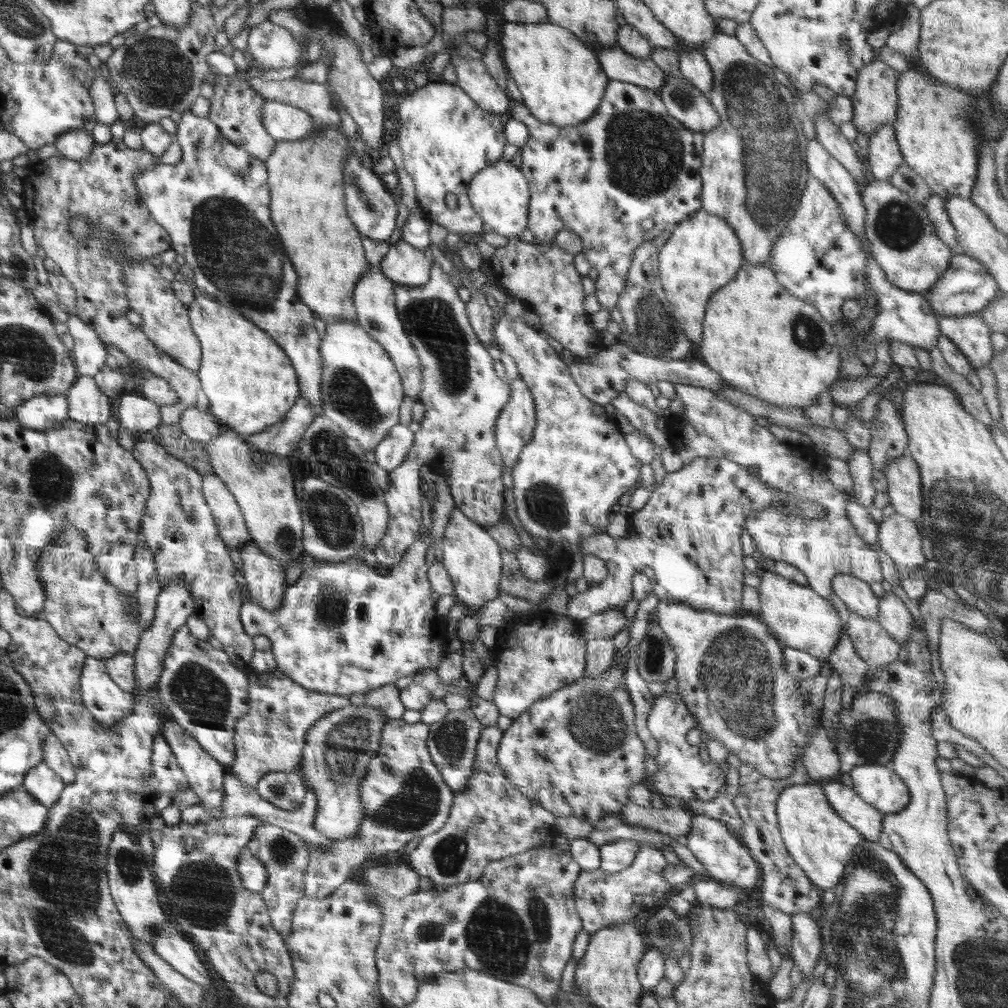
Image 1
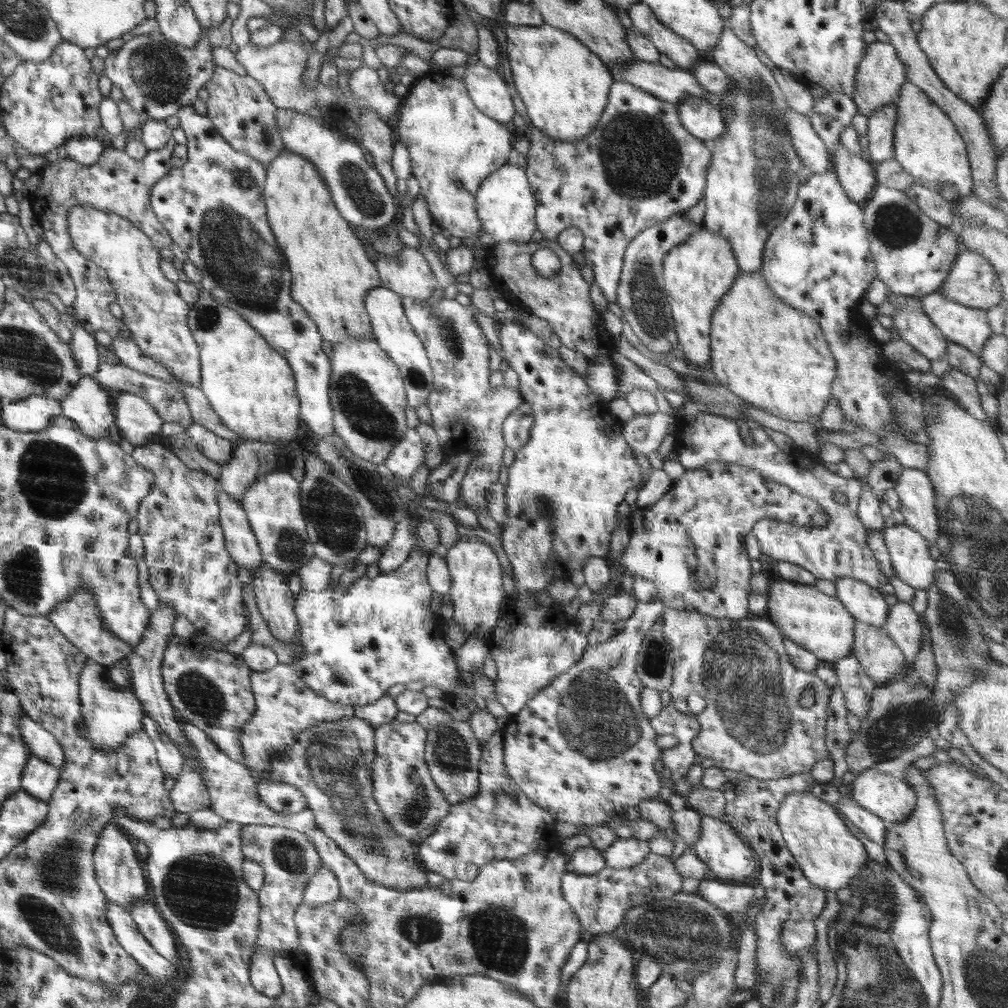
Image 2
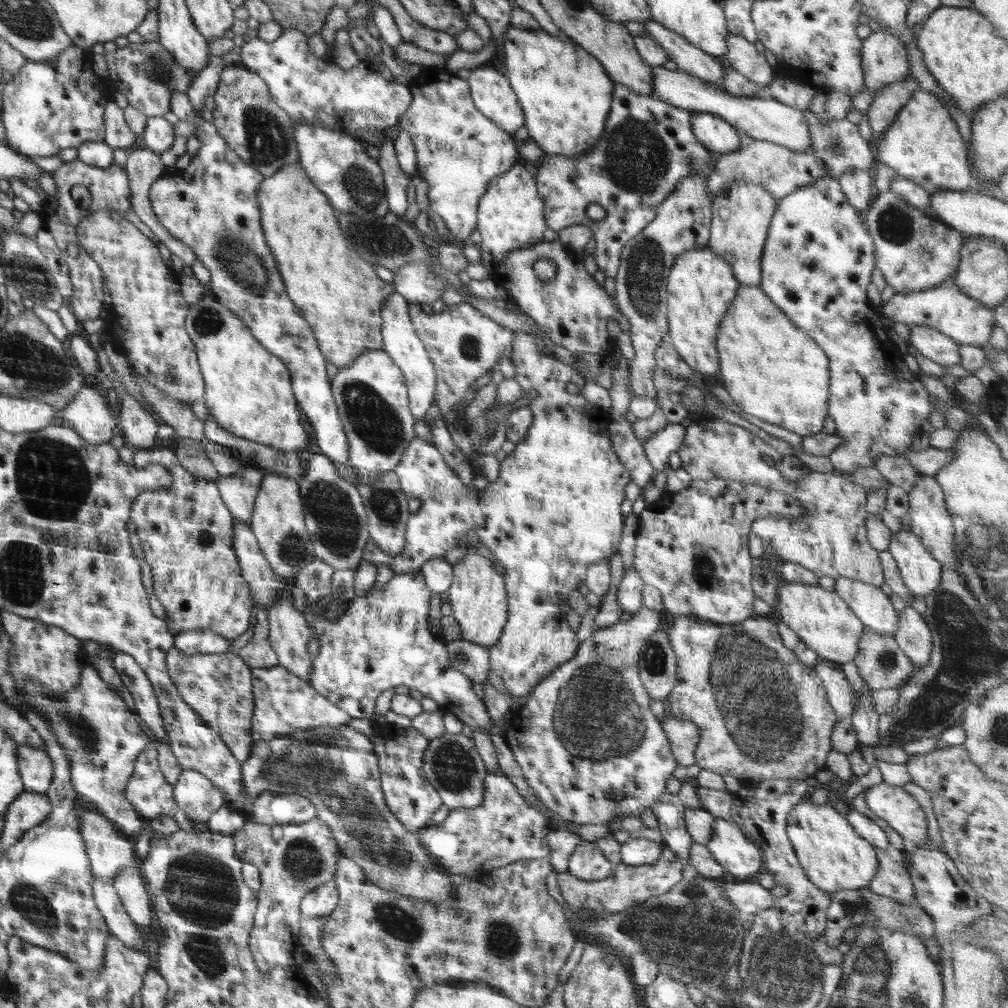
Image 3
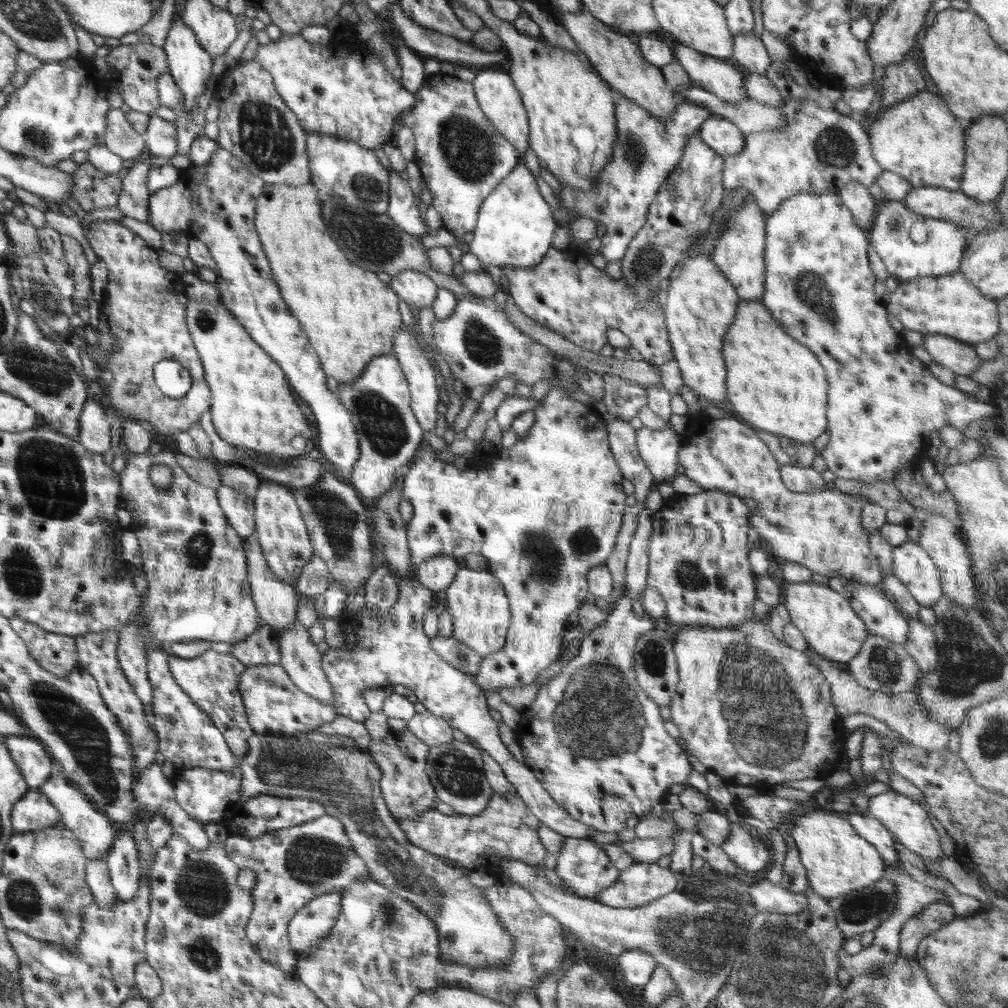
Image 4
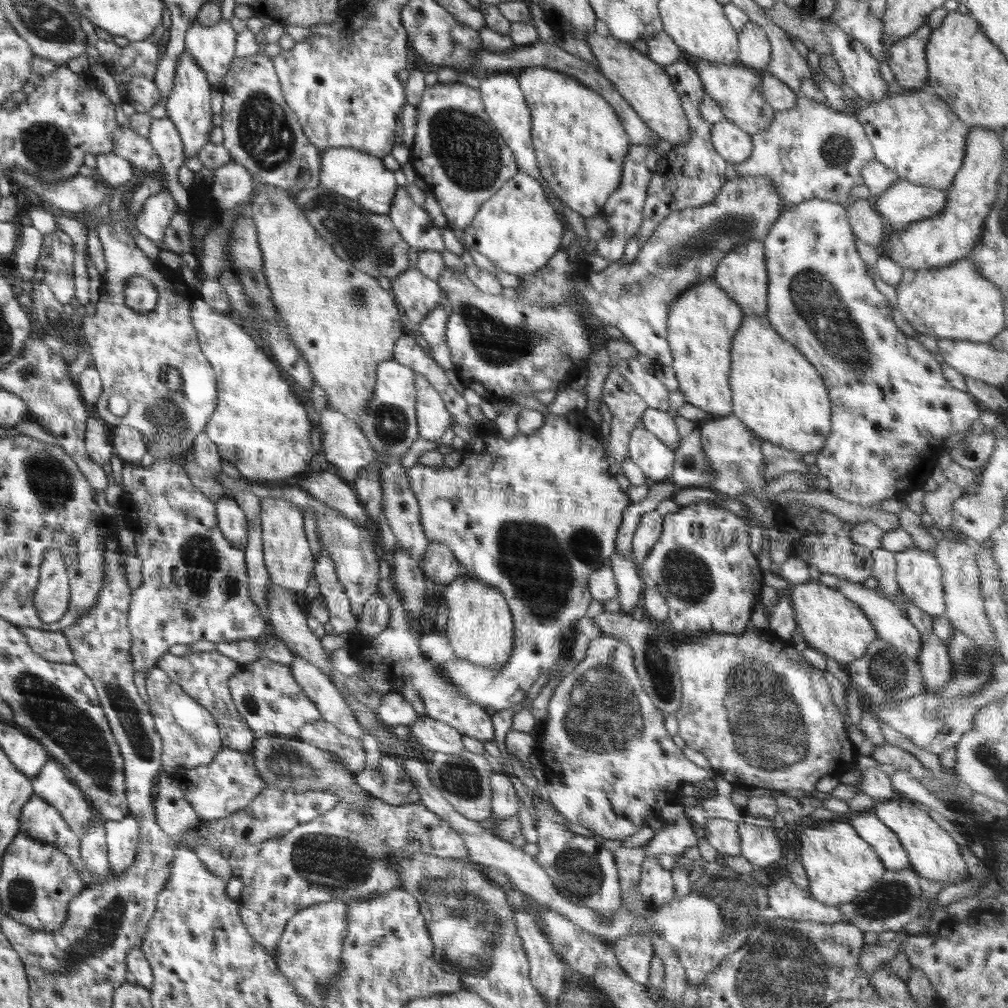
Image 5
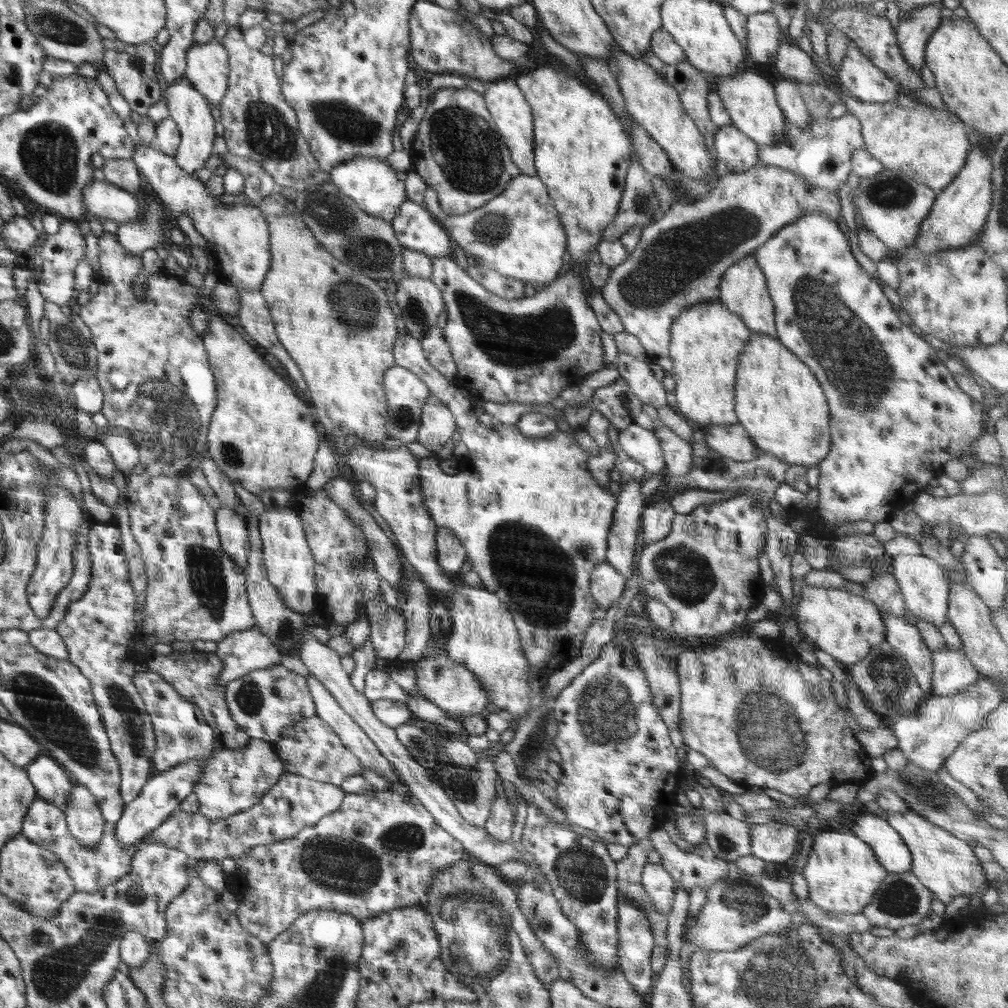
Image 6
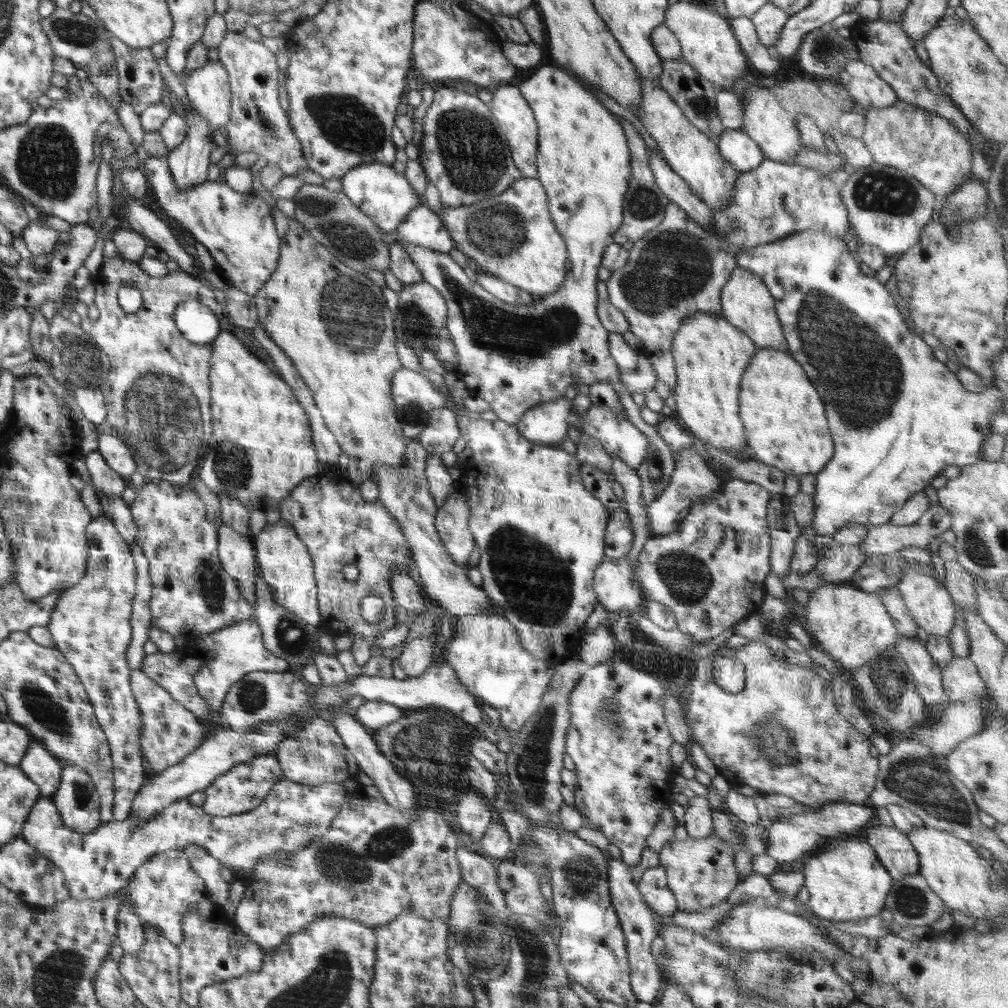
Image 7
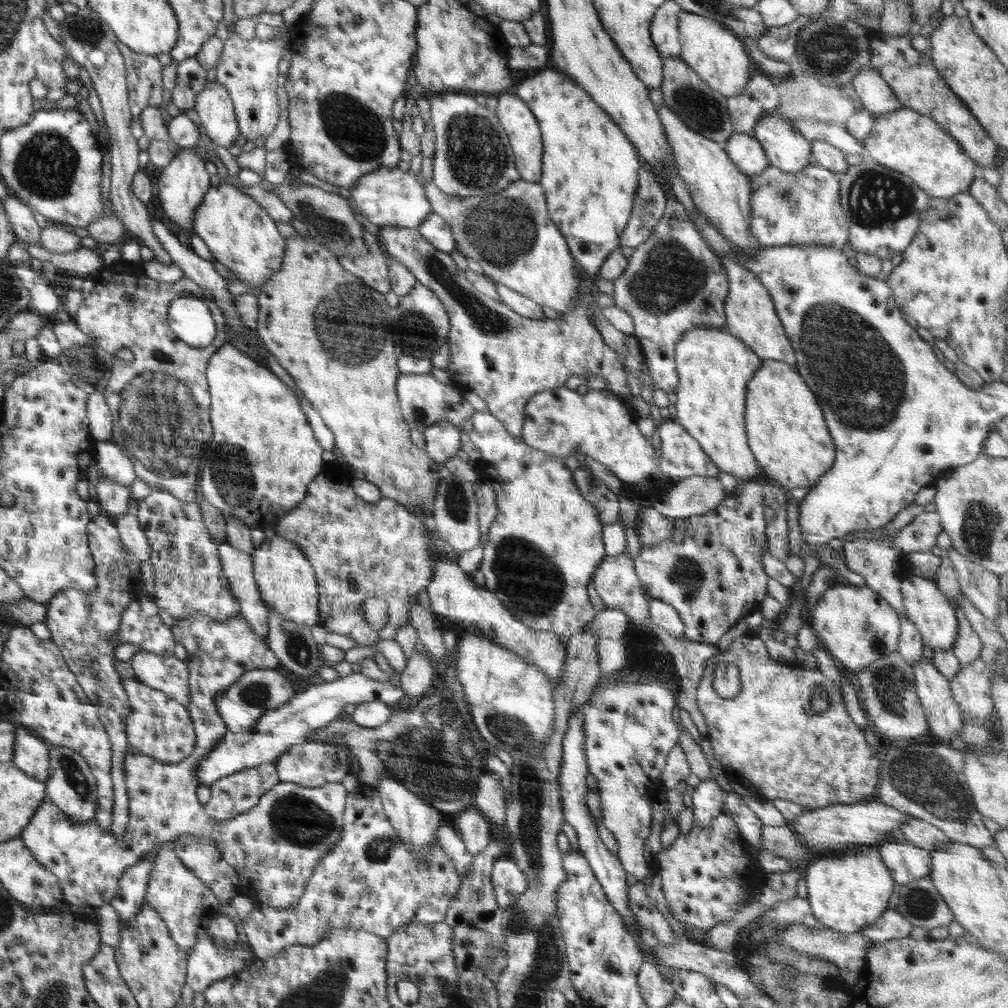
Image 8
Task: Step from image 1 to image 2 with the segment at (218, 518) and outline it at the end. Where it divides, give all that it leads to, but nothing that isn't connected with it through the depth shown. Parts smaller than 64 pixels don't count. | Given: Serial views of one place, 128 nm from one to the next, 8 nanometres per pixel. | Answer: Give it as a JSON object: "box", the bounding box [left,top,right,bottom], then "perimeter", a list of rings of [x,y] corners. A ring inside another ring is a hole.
{"box":[215,484,264,572],"perimeter":[[[220,484],[217,485],[215,490],[217,504],[220,506],[220,526],[222,526],[222,530],[224,530],[224,540],[230,556],[232,556],[238,567],[247,568],[249,572],[256,571],[256,569],[260,567],[260,563],[264,563],[264,560],[262,560],[261,550],[258,546],[257,538],[248,522],[246,512],[244,512],[239,502],[233,500],[221,488]]]}

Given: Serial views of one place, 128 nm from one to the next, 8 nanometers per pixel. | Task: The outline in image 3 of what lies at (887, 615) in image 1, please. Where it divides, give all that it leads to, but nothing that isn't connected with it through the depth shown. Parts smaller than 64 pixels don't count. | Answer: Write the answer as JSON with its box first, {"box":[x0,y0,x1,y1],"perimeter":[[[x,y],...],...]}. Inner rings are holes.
{"box":[893,606,932,668],"perimeter":[[[910,606],[898,611],[898,627],[896,627],[893,637],[910,662],[920,668],[928,664],[932,636],[923,615],[916,609]]]}

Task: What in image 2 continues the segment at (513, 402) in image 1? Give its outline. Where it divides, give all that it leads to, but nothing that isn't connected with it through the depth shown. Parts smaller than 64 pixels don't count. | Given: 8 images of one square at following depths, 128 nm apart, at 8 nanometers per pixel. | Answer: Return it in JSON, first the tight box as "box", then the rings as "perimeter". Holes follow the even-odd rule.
{"box":[501,402,533,450],"perimeter":[[[522,402],[505,420],[501,429],[505,446],[510,450],[520,450],[530,439],[533,426],[532,407]]]}

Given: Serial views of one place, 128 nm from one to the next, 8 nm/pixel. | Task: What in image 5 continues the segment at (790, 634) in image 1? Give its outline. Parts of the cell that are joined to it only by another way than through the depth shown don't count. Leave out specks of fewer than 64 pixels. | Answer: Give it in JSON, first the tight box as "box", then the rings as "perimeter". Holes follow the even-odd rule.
{"box":[791,580,877,664],"perimeter":[[[810,580],[792,586],[791,604],[795,620],[808,646],[831,656],[840,664],[848,664],[864,656],[868,646],[877,639],[868,616],[840,591],[820,581]]]}

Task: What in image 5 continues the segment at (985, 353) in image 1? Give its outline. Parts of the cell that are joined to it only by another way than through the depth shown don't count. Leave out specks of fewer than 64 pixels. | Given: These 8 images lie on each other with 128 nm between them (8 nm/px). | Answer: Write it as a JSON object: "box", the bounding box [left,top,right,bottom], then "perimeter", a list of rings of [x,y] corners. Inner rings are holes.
{"box":[895,258,1006,343],"perimeter":[[[972,258],[956,260],[944,268],[904,268],[895,291],[898,312],[921,334],[988,343],[1006,330],[1003,291],[978,274]]]}

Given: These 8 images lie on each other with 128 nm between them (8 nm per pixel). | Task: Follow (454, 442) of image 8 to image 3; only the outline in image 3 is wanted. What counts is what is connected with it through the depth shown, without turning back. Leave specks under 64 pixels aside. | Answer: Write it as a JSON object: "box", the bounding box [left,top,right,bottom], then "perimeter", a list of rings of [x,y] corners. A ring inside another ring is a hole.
{"box":[380,293,435,420],"perimeter":[[[392,293],[384,299],[380,307],[382,316],[382,351],[386,352],[391,360],[400,368],[409,399],[409,408],[412,417],[417,420],[424,420],[426,412],[432,408],[435,392],[435,369],[428,357],[424,343],[416,334],[414,325],[409,315],[409,302],[401,294]]]}

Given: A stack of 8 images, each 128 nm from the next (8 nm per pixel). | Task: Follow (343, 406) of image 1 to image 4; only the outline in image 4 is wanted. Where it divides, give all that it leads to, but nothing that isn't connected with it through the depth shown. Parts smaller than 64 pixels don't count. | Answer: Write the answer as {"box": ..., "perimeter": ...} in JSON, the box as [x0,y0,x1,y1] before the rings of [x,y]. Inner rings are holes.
{"box":[338,355,423,518],"perimeter":[[[393,355],[374,357],[351,384],[338,384],[338,396],[348,410],[360,446],[349,483],[372,518],[373,502],[393,486],[396,470],[413,458],[423,440],[423,429],[414,417],[407,381]]]}

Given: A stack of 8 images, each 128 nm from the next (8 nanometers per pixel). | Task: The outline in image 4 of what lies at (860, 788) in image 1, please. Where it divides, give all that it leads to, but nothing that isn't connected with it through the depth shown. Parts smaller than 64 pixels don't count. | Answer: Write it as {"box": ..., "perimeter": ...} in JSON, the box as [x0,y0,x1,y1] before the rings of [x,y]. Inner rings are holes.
{"box":[868,790,946,863],"perimeter":[[[890,790],[869,797],[868,814],[878,819],[888,831],[896,835],[902,845],[919,855],[923,861],[928,859],[928,861],[936,863],[938,859],[946,858],[942,853],[940,838],[936,833],[936,829],[932,826],[924,807],[916,800]]]}

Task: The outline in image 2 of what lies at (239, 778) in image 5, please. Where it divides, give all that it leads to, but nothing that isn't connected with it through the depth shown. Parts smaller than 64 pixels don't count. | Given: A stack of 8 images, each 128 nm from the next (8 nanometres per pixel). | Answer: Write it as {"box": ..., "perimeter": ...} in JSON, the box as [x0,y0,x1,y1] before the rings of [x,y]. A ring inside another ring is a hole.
{"box":[169,768,211,812],"perimeter":[[[185,768],[175,780],[174,787],[169,792],[170,802],[178,812],[192,812],[211,807],[208,789],[203,783],[201,774],[190,768]]]}

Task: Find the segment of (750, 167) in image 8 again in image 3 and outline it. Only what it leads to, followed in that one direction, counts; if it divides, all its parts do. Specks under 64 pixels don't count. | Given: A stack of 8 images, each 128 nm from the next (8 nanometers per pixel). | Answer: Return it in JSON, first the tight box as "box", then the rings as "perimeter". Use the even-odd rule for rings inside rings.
{"box":[690,112,742,155],"perimeter":[[[693,112],[690,122],[698,142],[715,155],[732,153],[742,144],[742,133],[718,115],[709,112]]]}

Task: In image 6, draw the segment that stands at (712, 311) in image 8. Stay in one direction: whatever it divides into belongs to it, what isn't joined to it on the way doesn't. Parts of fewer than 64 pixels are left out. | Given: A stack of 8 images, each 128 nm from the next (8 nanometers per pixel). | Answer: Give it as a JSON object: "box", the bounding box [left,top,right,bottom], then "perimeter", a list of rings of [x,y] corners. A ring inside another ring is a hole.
{"box":[598,163,841,375],"perimeter":[[[756,163],[739,173],[726,170],[700,201],[690,204],[674,202],[662,218],[644,226],[635,250],[627,255],[624,262],[611,269],[598,291],[606,304],[620,316],[624,331],[634,334],[644,346],[647,358],[671,375],[673,363],[669,357],[669,346],[674,317],[690,305],[719,299],[720,279],[730,265],[755,252],[782,226],[812,211],[824,211],[830,219],[839,222],[841,206],[838,195],[820,188],[812,190],[794,172],[778,166]]]}

